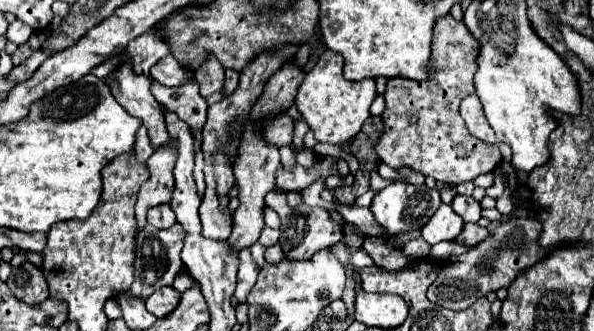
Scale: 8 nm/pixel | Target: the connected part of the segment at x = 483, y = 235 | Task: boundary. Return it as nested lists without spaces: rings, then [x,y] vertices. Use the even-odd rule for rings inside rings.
[[[466,224],[464,230],[460,232],[460,236],[456,238],[460,244],[466,244],[466,246],[476,246],[480,244],[482,240],[486,240],[490,236],[488,228],[480,226],[480,224]]]

